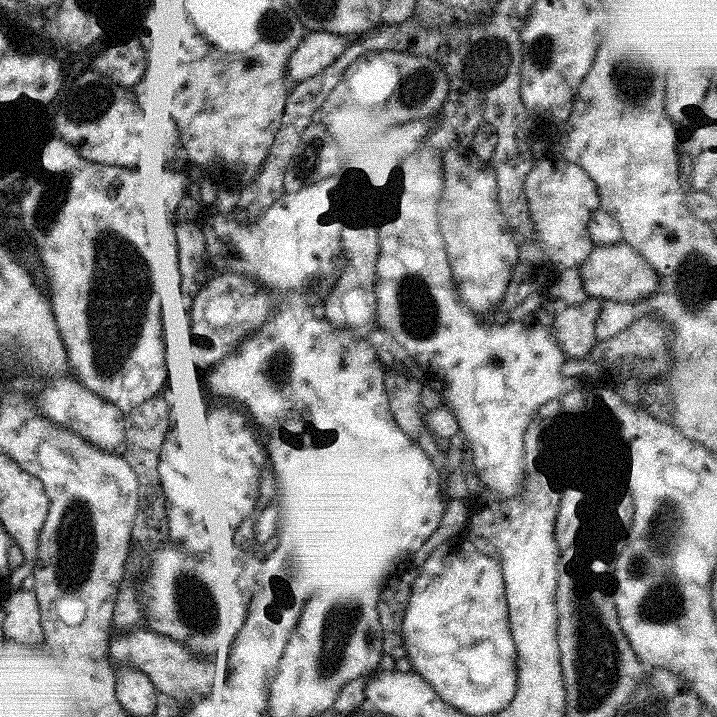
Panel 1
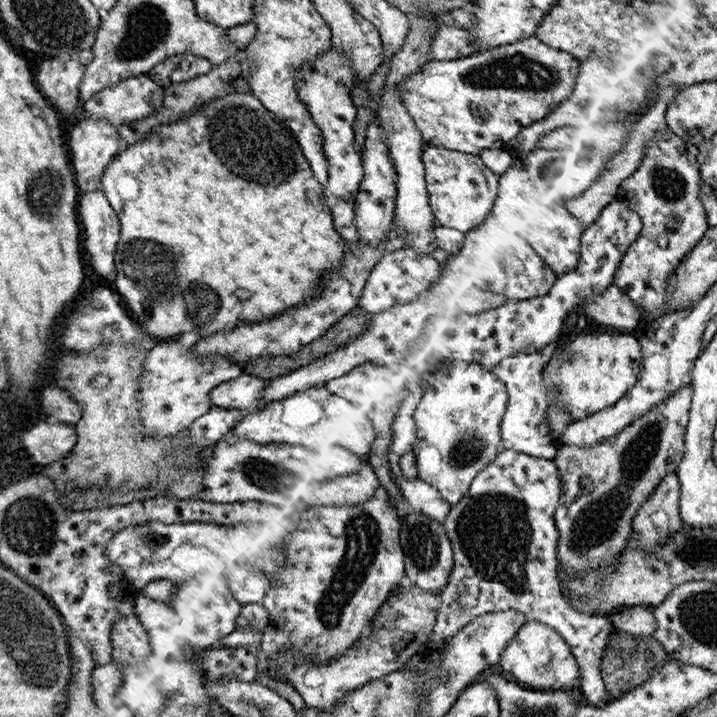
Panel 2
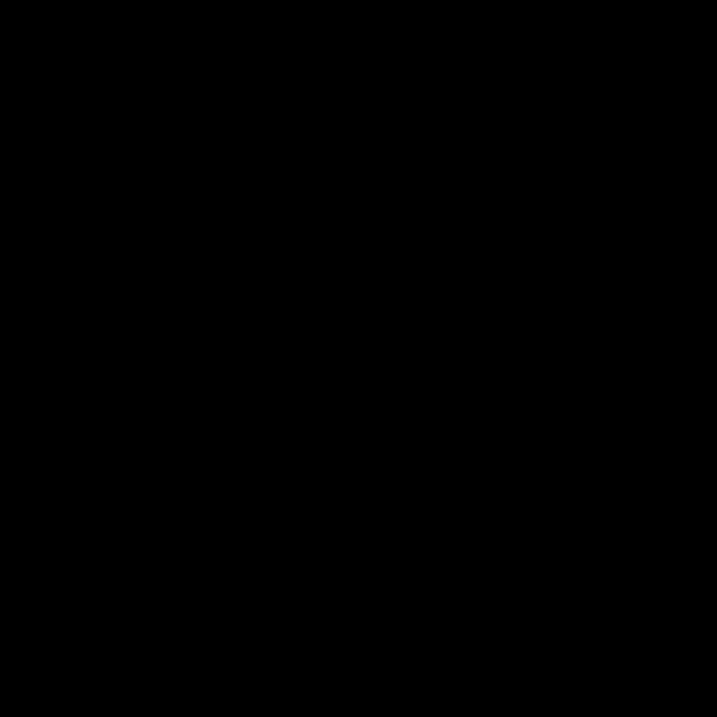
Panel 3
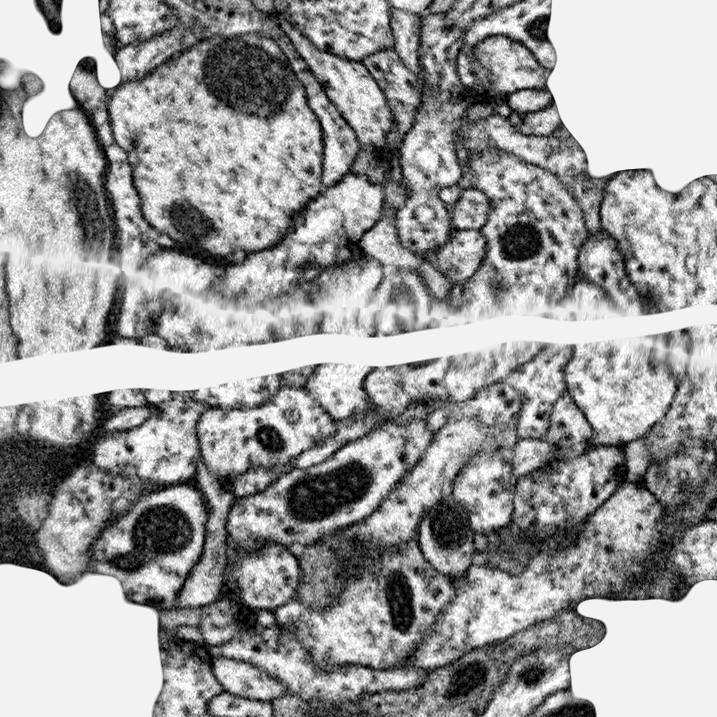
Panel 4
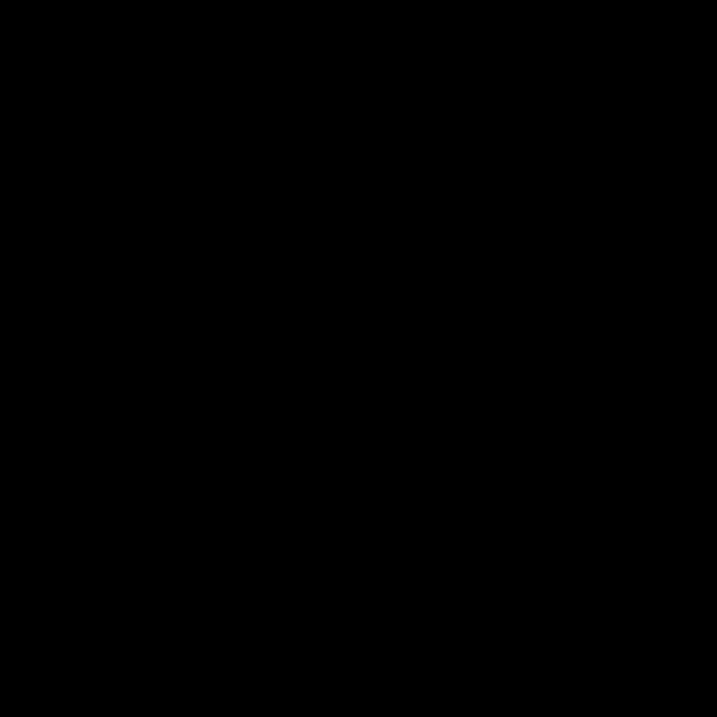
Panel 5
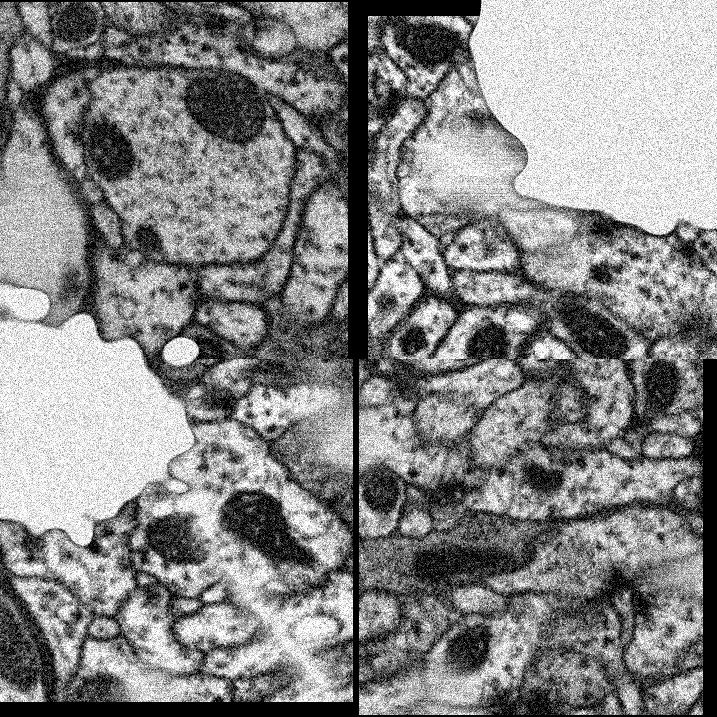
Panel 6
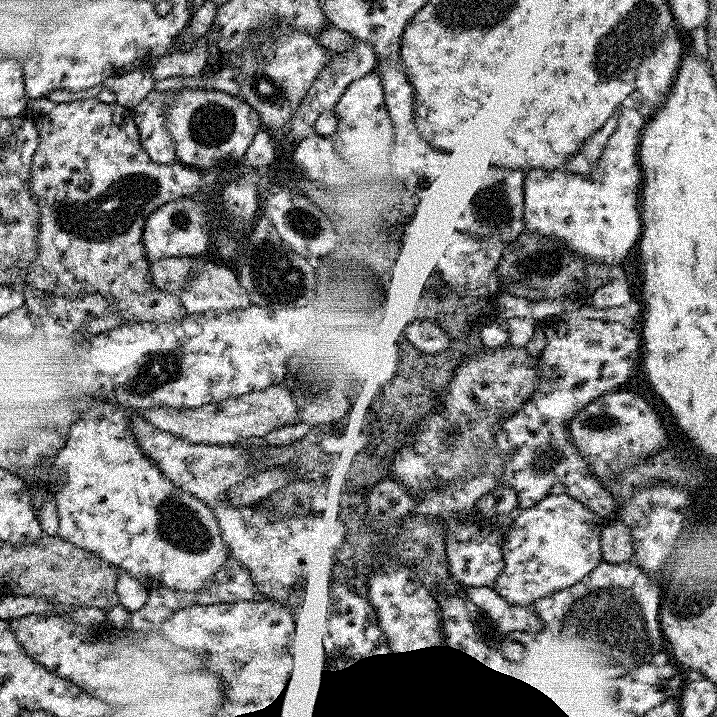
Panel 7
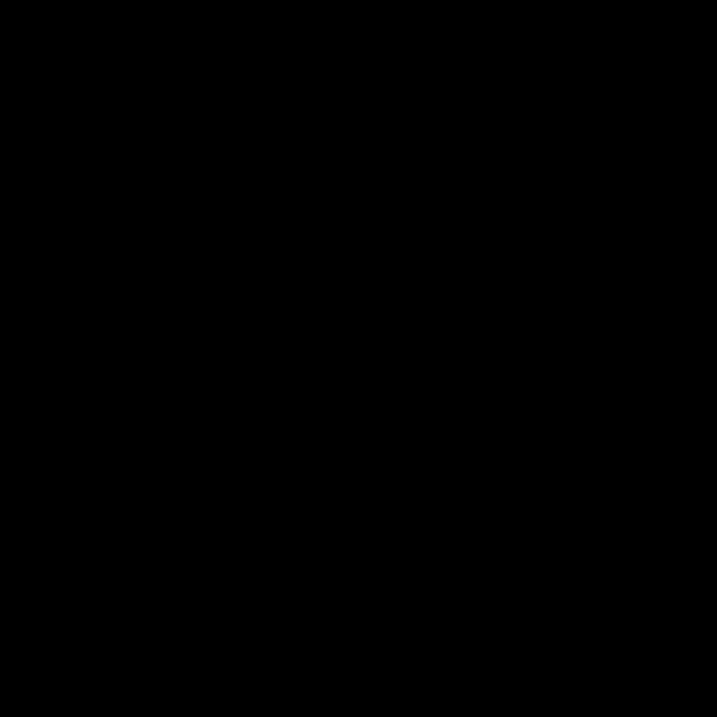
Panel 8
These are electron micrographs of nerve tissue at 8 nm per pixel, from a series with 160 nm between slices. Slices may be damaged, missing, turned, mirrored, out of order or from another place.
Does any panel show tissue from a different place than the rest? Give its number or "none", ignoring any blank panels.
1

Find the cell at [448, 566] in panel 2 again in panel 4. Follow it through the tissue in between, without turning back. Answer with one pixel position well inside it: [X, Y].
[444, 535]

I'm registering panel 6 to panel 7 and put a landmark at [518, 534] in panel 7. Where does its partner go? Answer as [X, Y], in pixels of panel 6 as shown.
[196, 617]

